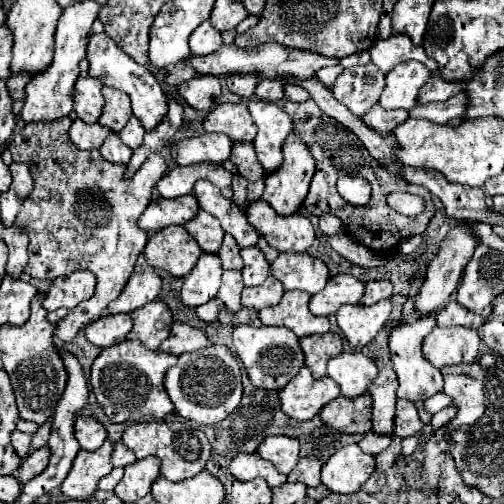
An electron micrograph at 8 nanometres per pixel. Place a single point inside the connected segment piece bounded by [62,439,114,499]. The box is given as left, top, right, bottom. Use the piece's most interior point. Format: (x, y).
(88, 467)

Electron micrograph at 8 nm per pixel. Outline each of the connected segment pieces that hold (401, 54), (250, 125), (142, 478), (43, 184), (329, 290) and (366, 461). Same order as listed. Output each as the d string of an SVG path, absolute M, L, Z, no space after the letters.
M392 35L384 41L376 41L370 47L370 55L372 55L372 63L376 67L380 67L384 73L388 73L390 69L394 69L398 63L414 59L424 63L432 73L436 73L436 61L428 59L424 47L414 45L408 35Z
M224 103L204 117L208 133L224 133L232 141L254 141L256 125L246 103Z
M146 457L142 461L136 461L128 467L124 467L124 477L114 487L114 493L124 503L134 503L150 493L150 487L154 479L160 475L160 459Z
M60 117L52 123L28 123L8 145L12 159L30 165L34 179L34 189L16 217L16 225L22 227L30 239L26 273L37 280L52 281L74 271L88 270L98 279L92 303L80 303L70 309L56 325L54 339L58 343L70 341L82 325L96 321L128 283L136 259L146 245L146 235L138 227L138 219L150 203L156 181L166 171L166 159L152 153L146 163L142 163L142 169L126 181L122 177L124 165L108 163L98 149L78 149L70 141L70 125L70 117Z
M336 275L328 279L328 285L310 299L310 311L314 315L334 315L346 303L360 303L364 285L352 275Z
M346 445L322 467L322 483L334 493L354 493L370 479L374 469L374 455L366 455L358 445Z

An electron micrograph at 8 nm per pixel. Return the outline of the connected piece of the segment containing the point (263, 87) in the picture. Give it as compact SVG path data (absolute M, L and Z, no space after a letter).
M264 79L256 85L254 91L256 99L262 101L272 101L272 103L280 103L284 99L284 91L282 91L282 81L280 79Z

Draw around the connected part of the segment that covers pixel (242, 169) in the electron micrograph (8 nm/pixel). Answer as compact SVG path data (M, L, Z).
M234 143L230 161L246 181L258 181L264 177L264 169L260 169L252 143Z

